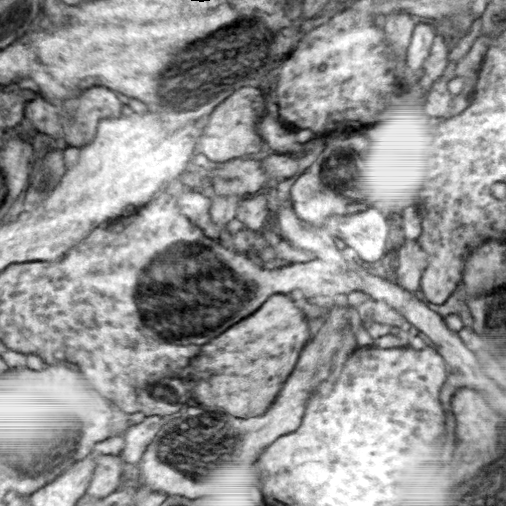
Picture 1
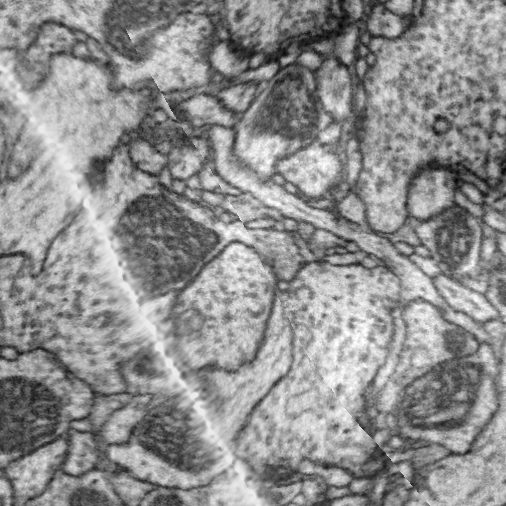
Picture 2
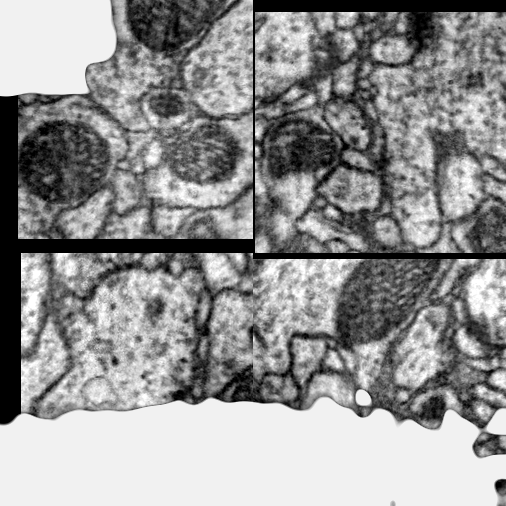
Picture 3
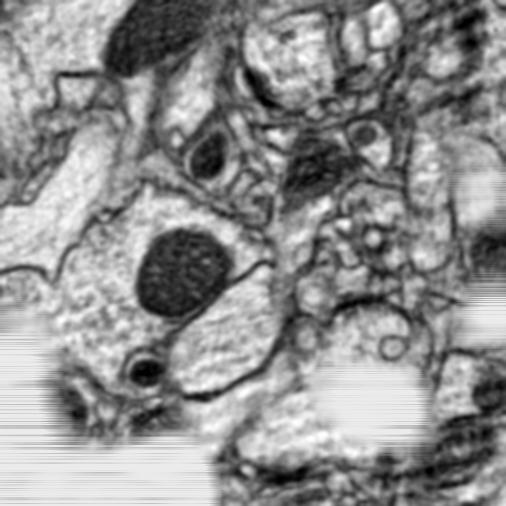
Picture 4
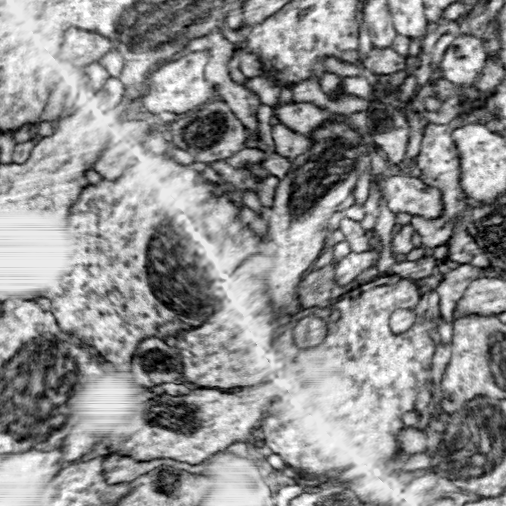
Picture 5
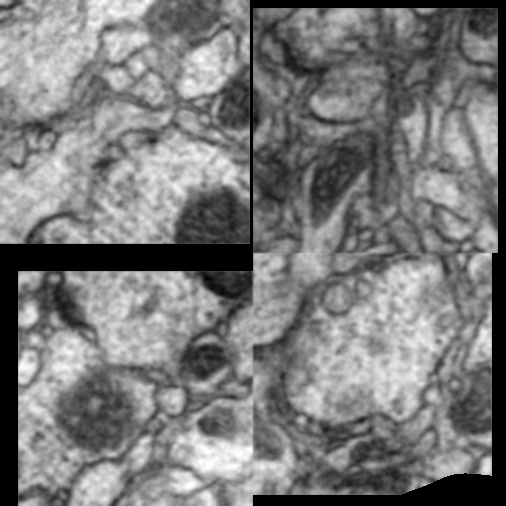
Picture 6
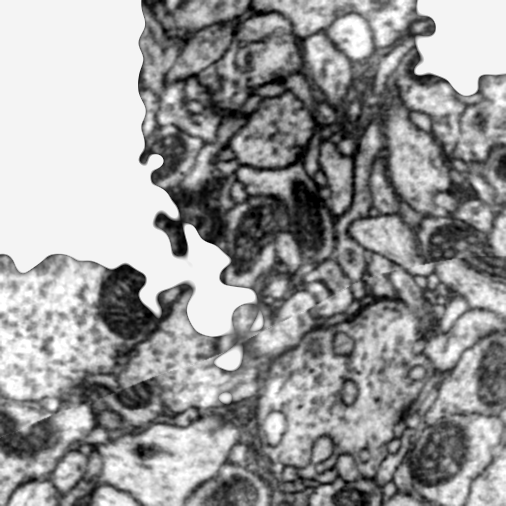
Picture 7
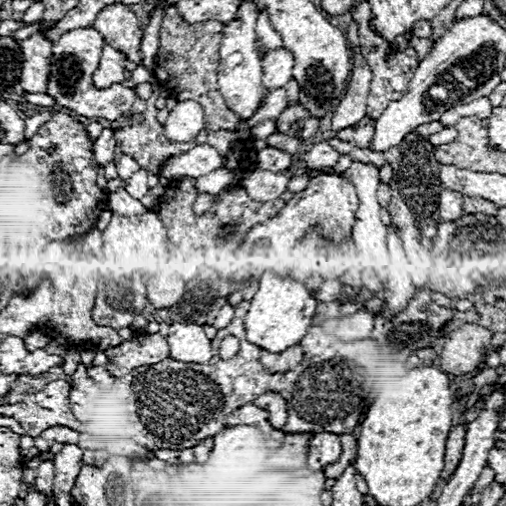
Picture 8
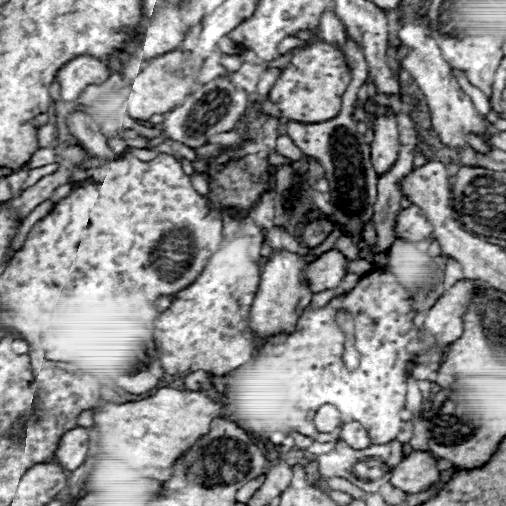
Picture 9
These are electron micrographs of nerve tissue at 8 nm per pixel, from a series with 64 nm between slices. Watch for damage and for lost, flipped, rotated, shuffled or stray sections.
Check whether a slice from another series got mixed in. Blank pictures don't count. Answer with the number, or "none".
8

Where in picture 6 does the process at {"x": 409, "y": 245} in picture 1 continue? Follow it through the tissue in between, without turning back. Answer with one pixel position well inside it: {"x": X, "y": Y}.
{"x": 433, "y": 242}

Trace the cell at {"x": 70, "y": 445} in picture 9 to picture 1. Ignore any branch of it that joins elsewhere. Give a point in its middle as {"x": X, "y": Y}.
{"x": 108, "y": 478}

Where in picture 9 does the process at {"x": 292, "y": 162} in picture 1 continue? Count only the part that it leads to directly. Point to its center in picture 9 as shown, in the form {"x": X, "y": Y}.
{"x": 311, "y": 90}

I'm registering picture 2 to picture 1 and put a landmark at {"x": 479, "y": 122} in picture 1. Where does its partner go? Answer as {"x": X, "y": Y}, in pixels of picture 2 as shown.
{"x": 418, "y": 47}

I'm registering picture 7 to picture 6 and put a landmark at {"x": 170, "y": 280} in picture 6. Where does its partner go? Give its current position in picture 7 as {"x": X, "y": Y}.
{"x": 71, "y": 321}

